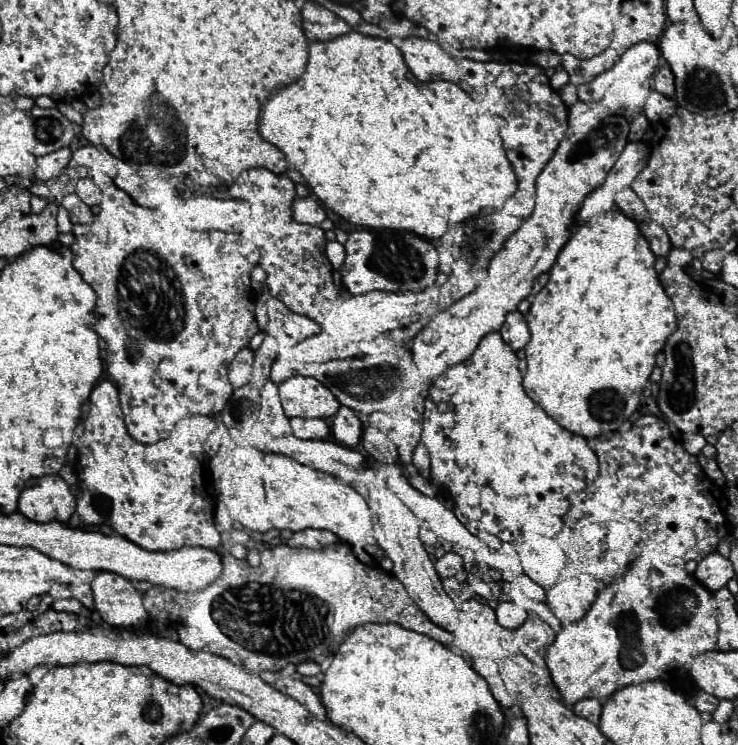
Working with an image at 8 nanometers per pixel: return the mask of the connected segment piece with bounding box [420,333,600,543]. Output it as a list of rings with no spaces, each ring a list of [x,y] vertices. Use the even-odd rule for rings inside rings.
[[[490,333],[490,335],[486,335],[486,337],[480,341],[476,353],[474,353],[468,361],[464,361],[464,363],[460,363],[460,365],[454,365],[452,369],[444,371],[444,373],[432,383],[432,387],[428,389],[426,399],[424,399],[424,425],[422,425],[422,437],[420,437],[420,441],[422,441],[422,443],[428,447],[428,451],[430,451],[430,461],[432,461],[432,465],[430,465],[430,477],[434,479],[436,485],[444,487],[444,489],[450,493],[452,503],[454,503],[454,513],[456,513],[456,517],[460,517],[460,523],[462,523],[472,535],[480,535],[480,531],[488,531],[488,533],[496,535],[500,541],[504,541],[504,543],[512,543],[512,541],[516,541],[516,539],[522,535],[522,523],[524,523],[524,519],[526,519],[526,515],[528,515],[528,509],[530,509],[532,505],[536,505],[538,499],[542,499],[546,493],[554,491],[554,493],[560,493],[560,495],[574,495],[574,493],[578,493],[578,491],[588,489],[588,485],[592,485],[592,481],[596,481],[596,477],[600,475],[600,473],[598,473],[598,457],[596,457],[596,453],[588,447],[586,439],[584,439],[584,437],[578,437],[578,435],[574,435],[574,433],[570,433],[570,431],[566,431],[566,429],[562,429],[550,415],[546,415],[546,411],[544,411],[538,403],[534,403],[534,401],[524,393],[524,389],[522,389],[522,373],[518,371],[518,357],[516,357],[516,353],[512,351],[512,347],[502,341],[500,333]]]

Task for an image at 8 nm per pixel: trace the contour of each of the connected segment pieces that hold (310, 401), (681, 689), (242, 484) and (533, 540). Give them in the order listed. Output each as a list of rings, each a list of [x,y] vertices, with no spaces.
[[[292,375],[280,385],[280,401],[284,415],[292,417],[330,417],[338,411],[336,397],[316,379],[304,375]]]
[[[636,557],[628,569],[598,591],[594,603],[584,617],[562,623],[554,641],[546,649],[546,665],[568,705],[584,697],[596,697],[606,701],[622,687],[638,685],[644,681],[668,681],[678,693],[688,693],[694,687],[690,667],[692,661],[706,651],[716,651],[716,629],[720,625],[720,611],[714,593],[700,585],[700,581],[686,569],[674,569],[672,573],[658,571],[646,557]]]
[[[236,449],[224,465],[224,475],[218,483],[220,501],[244,529],[302,531],[312,527],[330,531],[350,545],[368,543],[372,539],[372,519],[366,499],[330,473],[306,467],[286,455],[256,449]]]
[[[524,533],[516,543],[520,543],[516,551],[518,559],[524,561],[524,573],[544,589],[556,585],[566,565],[566,553],[558,545],[558,541],[544,535]]]

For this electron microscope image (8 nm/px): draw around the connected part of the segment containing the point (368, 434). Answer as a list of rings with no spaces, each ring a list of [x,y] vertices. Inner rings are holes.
[[[366,425],[362,429],[362,447],[366,453],[370,453],[372,457],[376,457],[378,461],[384,461],[384,463],[390,463],[390,461],[396,461],[398,459],[398,451],[396,451],[396,445],[388,439],[388,435],[372,425]]]

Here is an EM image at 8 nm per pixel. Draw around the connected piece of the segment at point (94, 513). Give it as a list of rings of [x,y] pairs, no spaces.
[[[108,379],[98,381],[90,394],[89,402],[91,409],[86,415],[86,429],[76,439],[80,467],[76,473],[76,491],[80,497],[76,513],[72,515],[68,525],[74,529],[82,525],[112,525],[116,533],[128,537],[128,541],[132,541],[134,545],[160,553],[182,549],[184,545],[218,549],[222,545],[214,517],[218,495],[214,479],[208,475],[208,457],[204,455],[204,443],[208,441],[208,435],[216,429],[214,419],[206,415],[190,415],[176,425],[170,437],[154,445],[140,445],[124,429],[124,414],[118,397],[118,387],[114,382]]]

